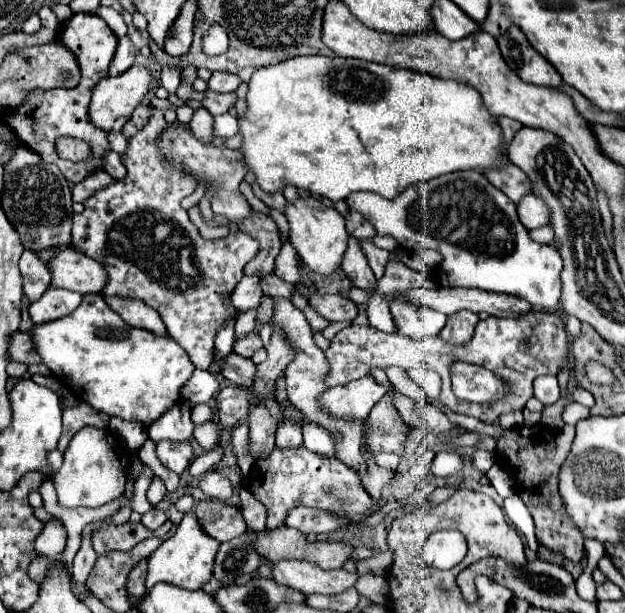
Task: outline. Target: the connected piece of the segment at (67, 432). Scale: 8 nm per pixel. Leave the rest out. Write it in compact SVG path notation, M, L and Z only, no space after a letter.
M82 404L82 408L68 408L64 410L64 430L62 438L58 442L58 450L64 452L70 438L84 426L95 426L97 428L108 428L110 416L94 410L90 404Z

